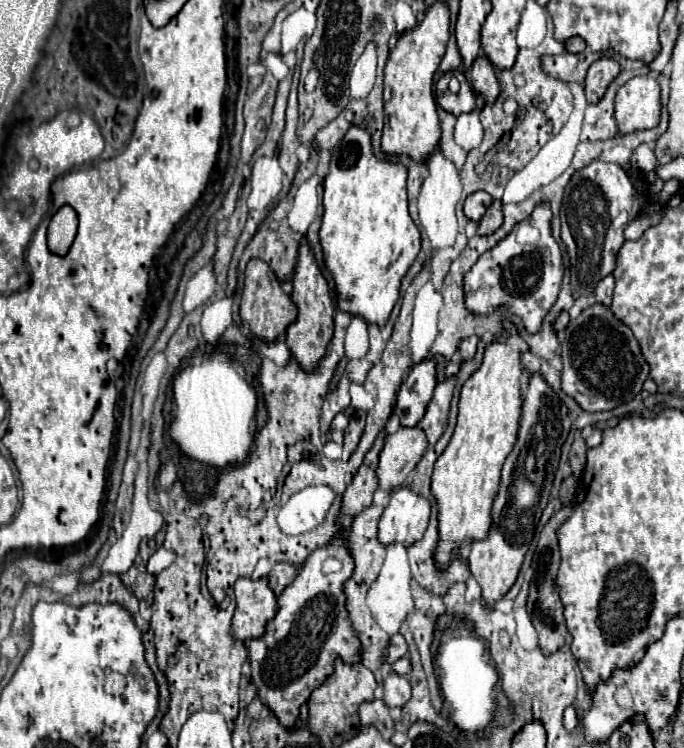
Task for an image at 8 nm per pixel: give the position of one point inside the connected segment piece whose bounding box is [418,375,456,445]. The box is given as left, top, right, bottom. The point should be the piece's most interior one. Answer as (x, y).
(434, 422)

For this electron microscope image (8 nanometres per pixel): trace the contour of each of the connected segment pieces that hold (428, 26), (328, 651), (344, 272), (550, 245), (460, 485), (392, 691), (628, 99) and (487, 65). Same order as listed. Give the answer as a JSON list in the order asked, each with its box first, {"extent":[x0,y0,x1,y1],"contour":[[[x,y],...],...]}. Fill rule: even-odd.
[{"extent":[380,3,450,163],"contour":[[[434,3],[426,11],[424,19],[416,25],[416,29],[398,37],[396,47],[390,51],[390,57],[388,57],[388,63],[384,69],[384,130],[380,145],[386,155],[408,155],[412,161],[424,163],[436,151],[436,147],[440,143],[440,123],[438,123],[436,103],[434,103],[434,95],[432,95],[432,79],[434,79],[434,73],[436,73],[444,53],[446,53],[446,43],[450,39],[448,27],[450,27],[448,7],[442,3]]]},{"extent":[248,535,360,727],"contour":[[[338,535],[328,547],[310,555],[292,585],[288,585],[278,597],[280,609],[266,625],[264,637],[248,643],[252,681],[258,685],[258,697],[276,713],[284,727],[292,727],[296,723],[300,705],[304,705],[310,693],[334,671],[336,657],[344,659],[346,663],[360,661],[360,641],[348,623],[348,613],[344,607],[342,583],[348,579],[348,575],[352,575],[352,557],[344,545],[346,539]],[[328,559],[336,559],[340,567],[330,571],[330,567],[326,567]]]},{"extent":[320,125,420,327],"contour":[[[356,125],[350,127],[338,145],[338,153],[332,153],[330,159],[330,169],[324,179],[320,245],[324,251],[326,269],[332,273],[336,283],[336,299],[340,311],[362,317],[370,325],[384,327],[400,297],[400,283],[420,251],[420,231],[408,215],[404,167],[400,163],[376,159],[370,147],[368,131]]]},{"extent":[464,201,564,333],"contour":[[[542,201],[534,211],[512,231],[486,251],[472,269],[464,275],[464,299],[466,309],[474,315],[490,315],[500,305],[522,319],[528,333],[538,333],[550,307],[558,299],[558,291],[564,277],[562,249],[552,237],[552,209],[548,201]]]},{"extent":[432,323,529,571],"contour":[[[504,323],[508,337],[492,343],[482,367],[464,383],[458,403],[458,423],[454,435],[436,459],[432,473],[432,495],[438,503],[438,533],[440,541],[434,551],[434,563],[440,571],[446,571],[452,563],[454,551],[460,551],[466,541],[486,539],[492,525],[492,501],[500,485],[500,469],[504,459],[512,451],[518,435],[520,421],[520,355],[529,350],[527,343]]]},{"extent":[384,671,410,707],"contour":[[[390,671],[384,679],[384,703],[388,707],[402,707],[410,699],[410,683],[406,677]]]},{"extent":[616,75,660,133],"contour":[[[650,75],[624,83],[616,93],[616,123],[620,133],[652,129],[660,121],[660,87]]]},{"extent":[470,57,500,103],"contour":[[[478,57],[472,65],[470,71],[470,85],[476,93],[476,97],[480,97],[484,103],[494,103],[500,95],[500,87],[498,87],[498,79],[494,75],[494,67],[486,57]]]}]

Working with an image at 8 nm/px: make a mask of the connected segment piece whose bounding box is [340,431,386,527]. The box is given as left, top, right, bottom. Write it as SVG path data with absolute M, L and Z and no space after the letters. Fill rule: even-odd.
M380 431L376 437L372 449L366 453L362 467L358 469L354 481L348 485L342 497L342 515L340 515L340 525L348 527L352 515L360 513L364 507L372 505L372 495L378 487L378 477L376 477L376 467L378 467L378 457L384 445L386 431Z

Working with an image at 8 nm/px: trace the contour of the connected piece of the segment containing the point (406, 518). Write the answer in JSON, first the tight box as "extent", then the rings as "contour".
{"extent":[378,487,430,547],"contour":[[[408,487],[394,491],[390,505],[378,523],[378,541],[382,545],[400,543],[404,547],[422,539],[430,517],[430,503]]]}

